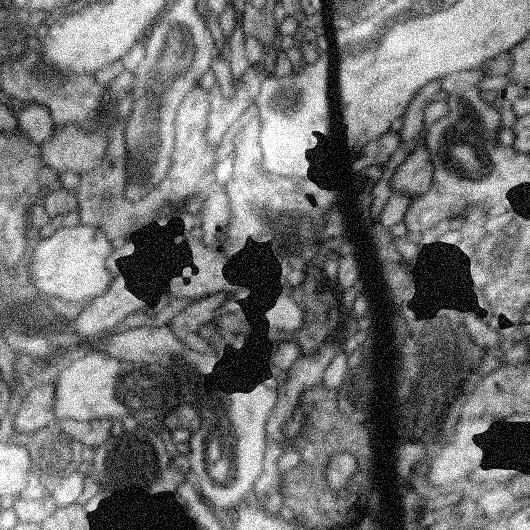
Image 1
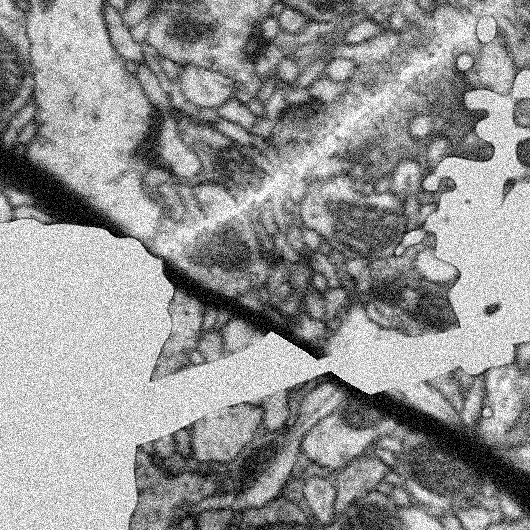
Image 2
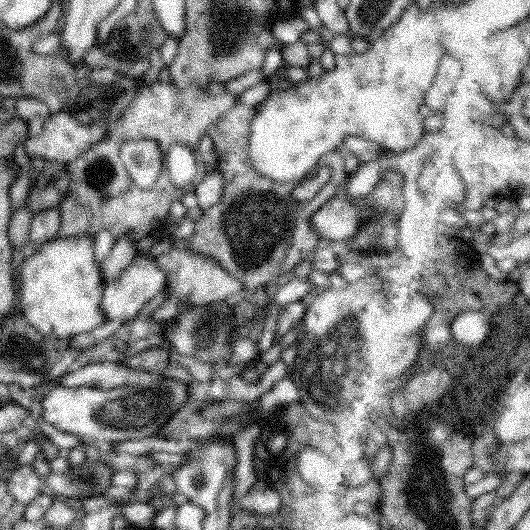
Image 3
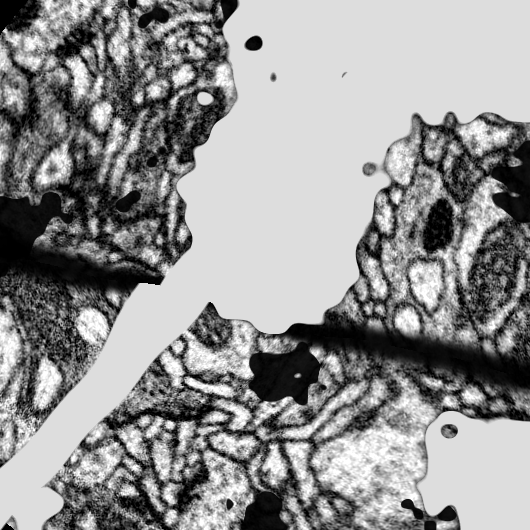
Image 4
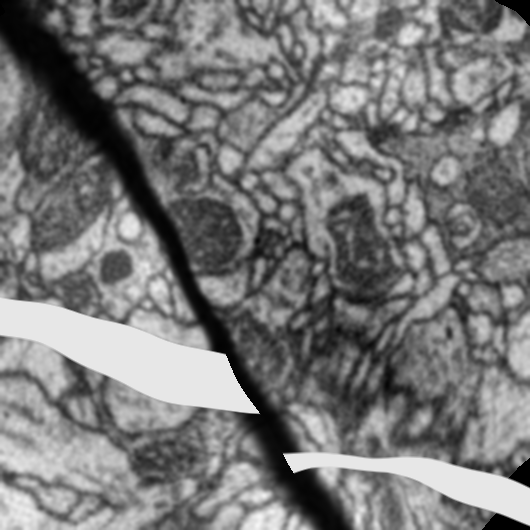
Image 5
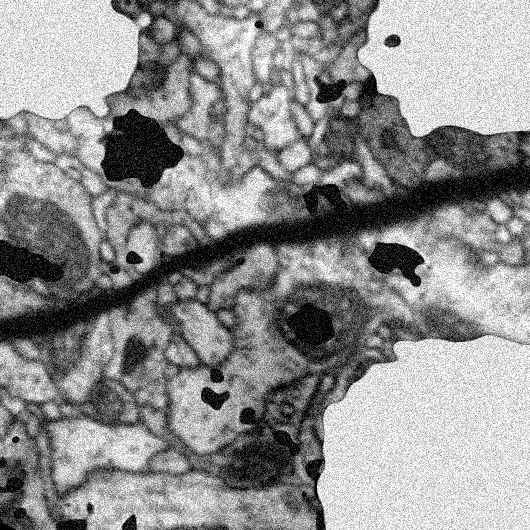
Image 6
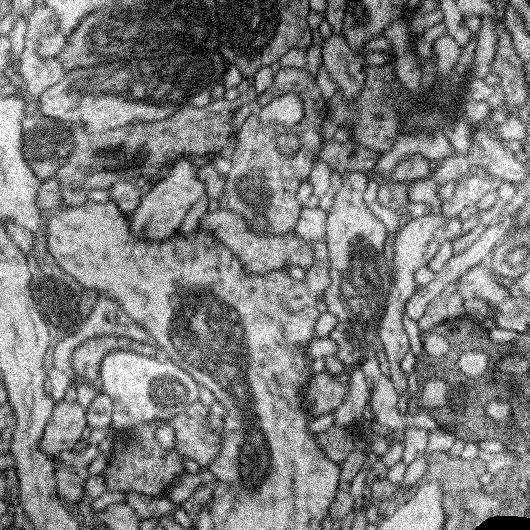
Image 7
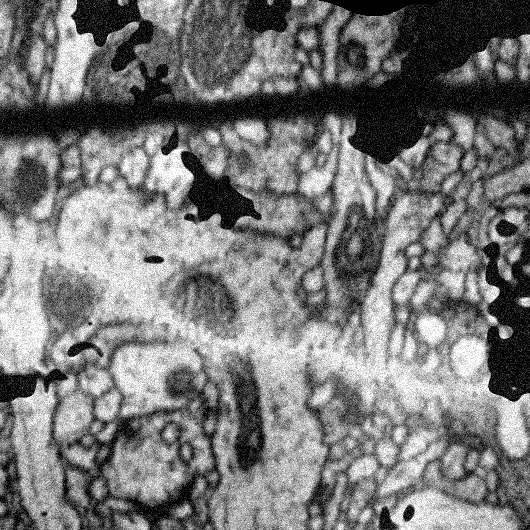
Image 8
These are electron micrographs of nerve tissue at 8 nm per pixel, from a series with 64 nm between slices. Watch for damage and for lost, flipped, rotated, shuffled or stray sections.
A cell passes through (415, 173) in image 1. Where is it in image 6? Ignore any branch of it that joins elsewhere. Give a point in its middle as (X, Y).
(275, 111)

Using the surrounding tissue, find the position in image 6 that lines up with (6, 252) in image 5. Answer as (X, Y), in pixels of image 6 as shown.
(32, 401)

